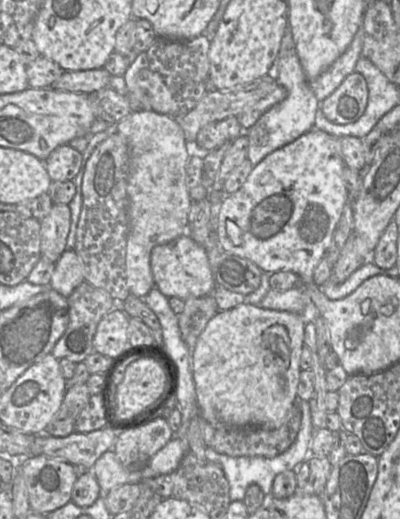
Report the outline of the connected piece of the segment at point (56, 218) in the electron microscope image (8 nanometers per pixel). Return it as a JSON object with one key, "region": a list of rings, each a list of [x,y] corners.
{"region":[[[53,204],[49,214],[40,220],[40,252],[56,263],[65,251],[71,212],[66,204]]]}

